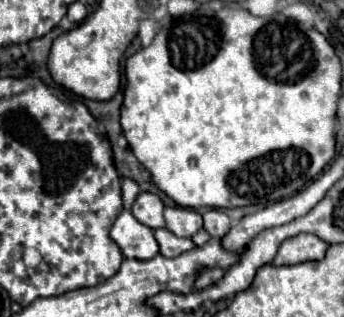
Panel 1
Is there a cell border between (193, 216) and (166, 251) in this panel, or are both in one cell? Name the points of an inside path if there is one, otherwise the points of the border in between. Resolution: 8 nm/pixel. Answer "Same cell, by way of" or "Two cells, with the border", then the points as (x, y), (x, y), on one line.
Two cells, with the border (166, 228), (169, 231), (171, 231), (171, 233), (174, 233), (179, 237), (192, 238)

